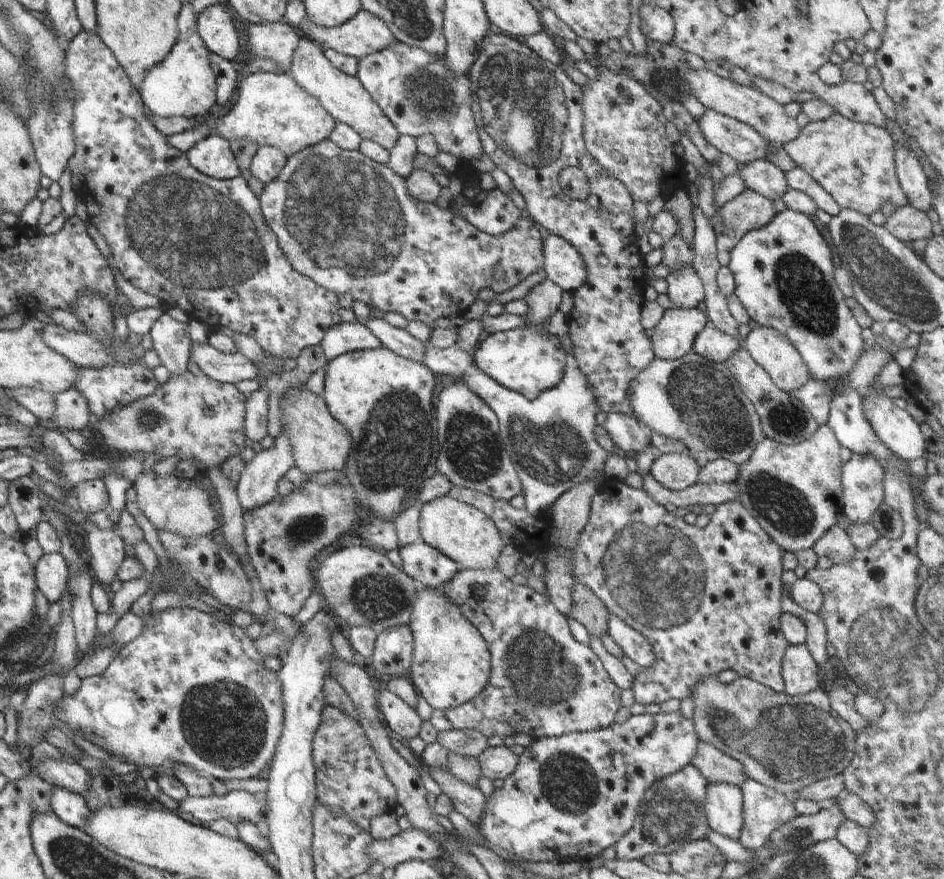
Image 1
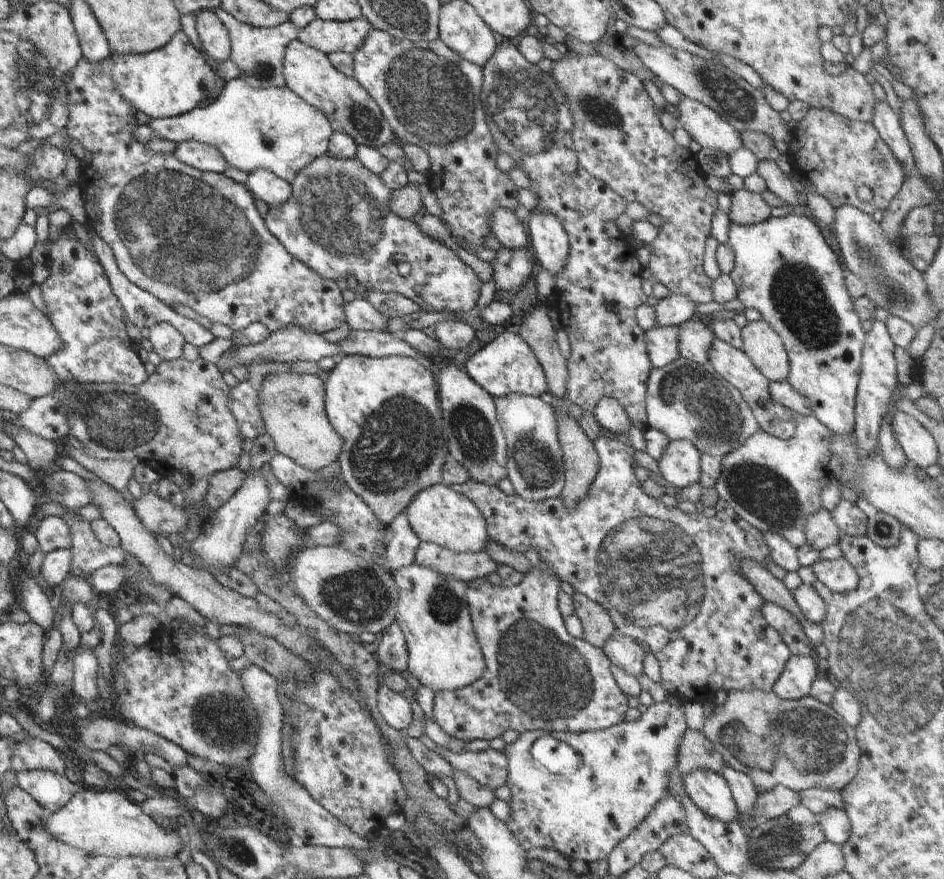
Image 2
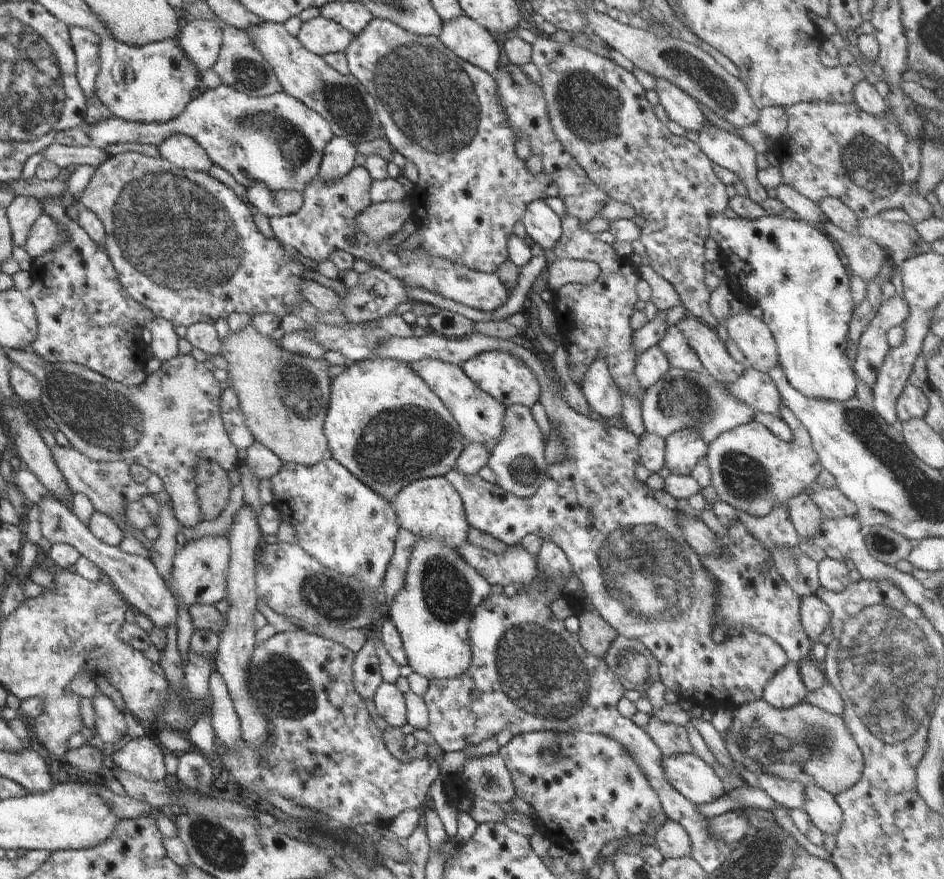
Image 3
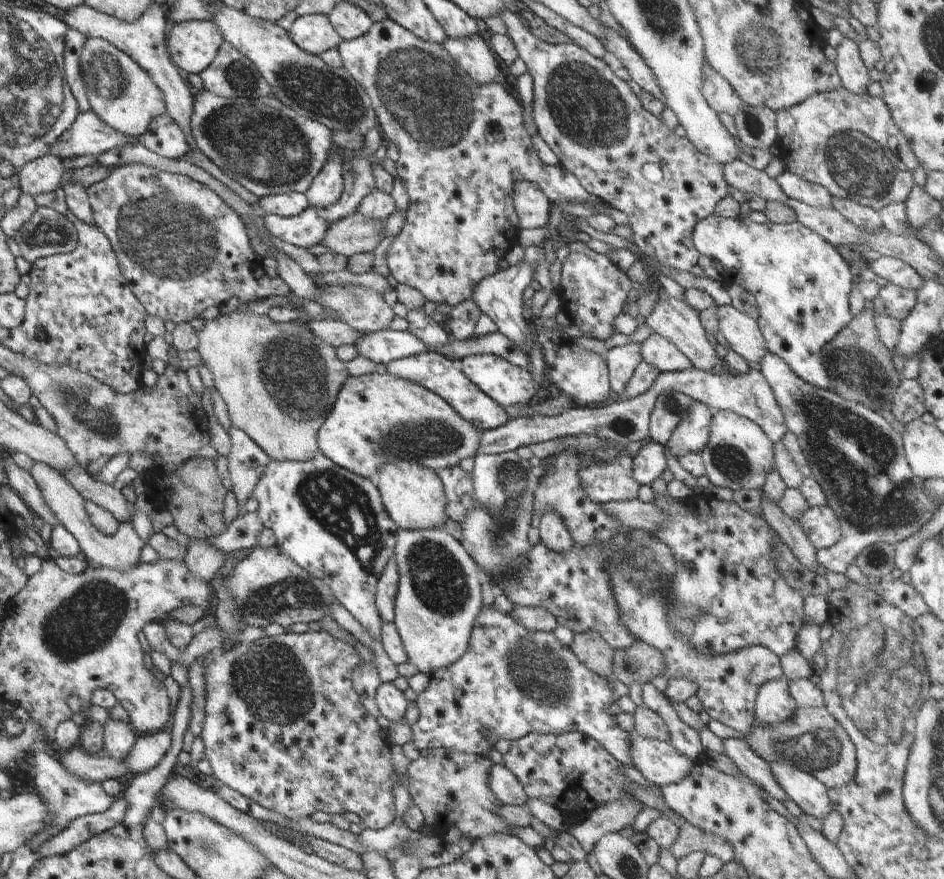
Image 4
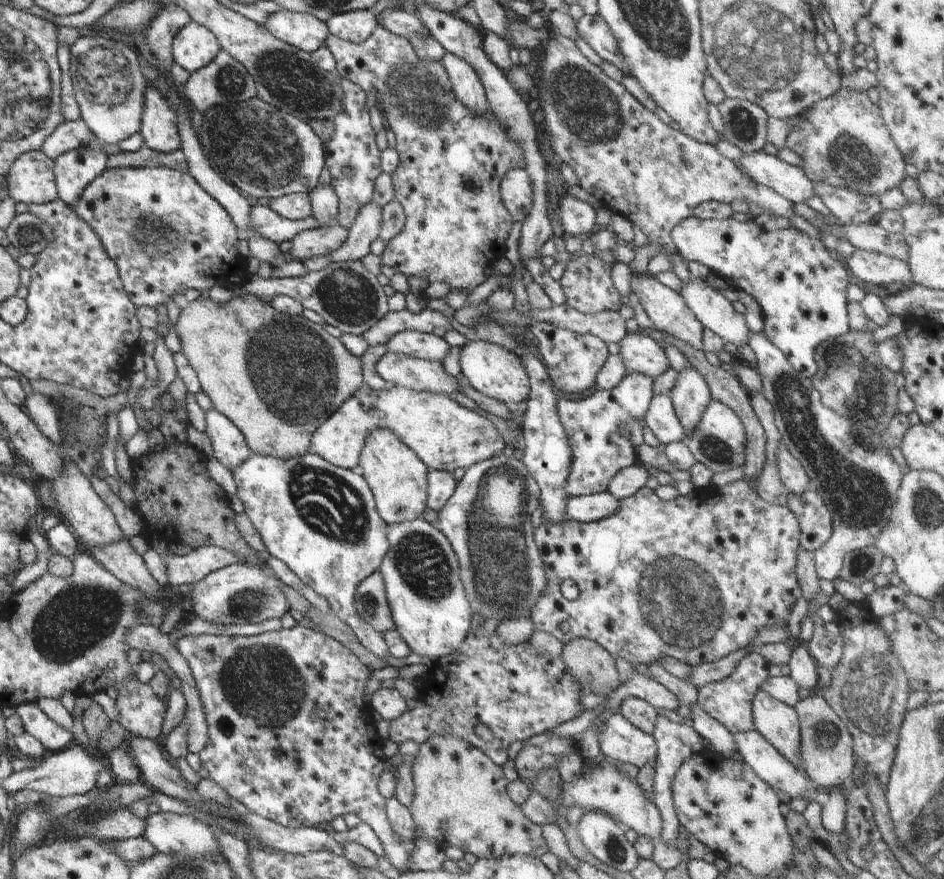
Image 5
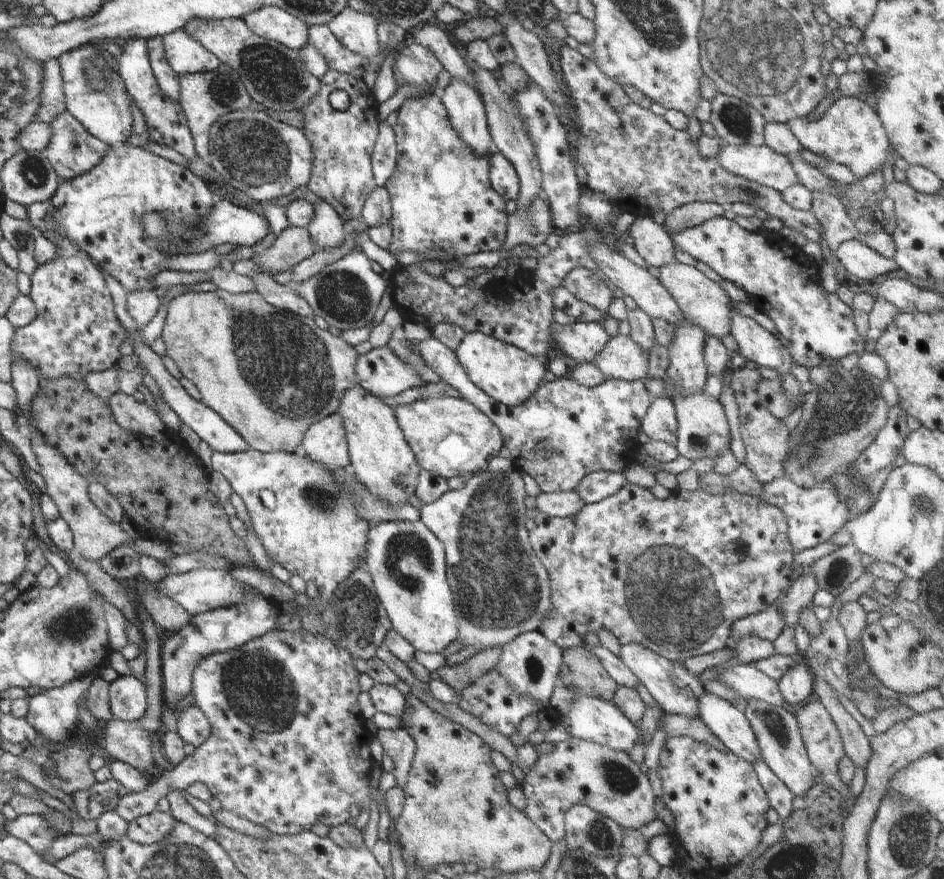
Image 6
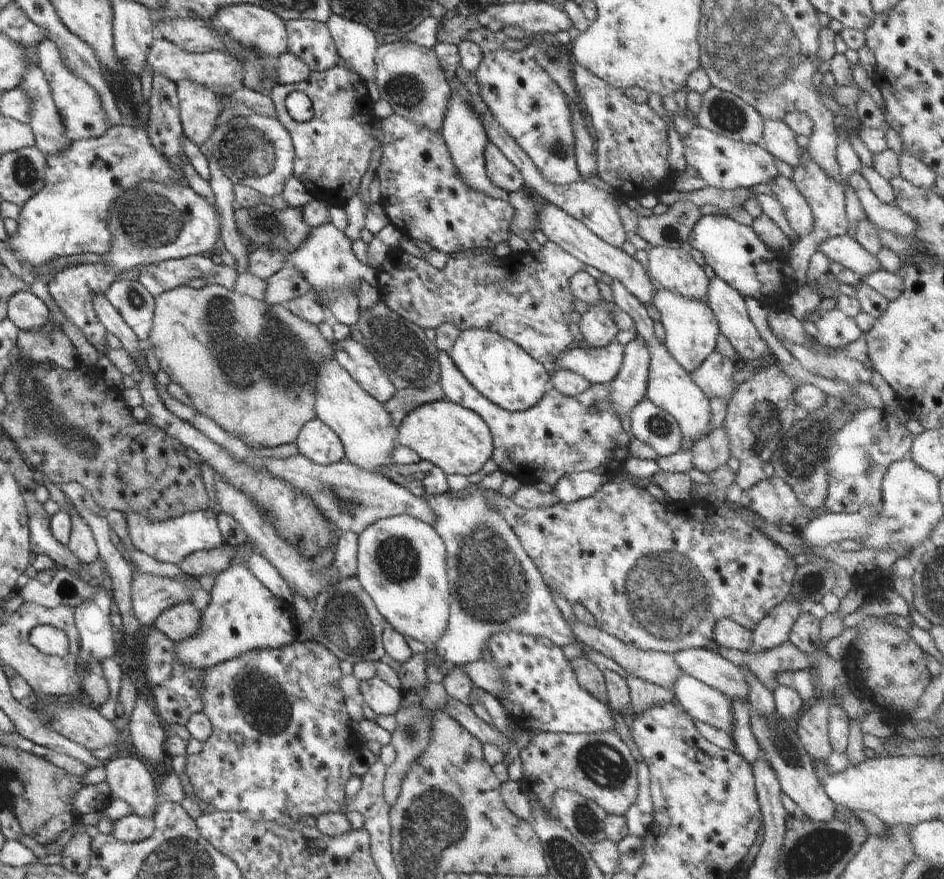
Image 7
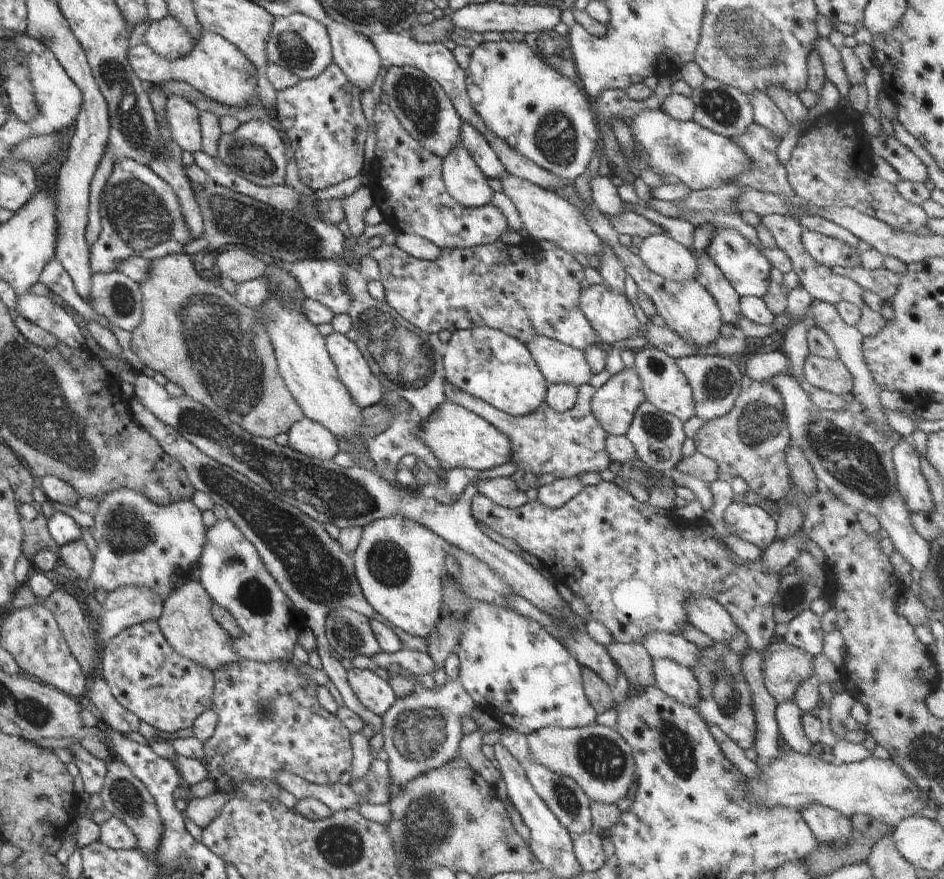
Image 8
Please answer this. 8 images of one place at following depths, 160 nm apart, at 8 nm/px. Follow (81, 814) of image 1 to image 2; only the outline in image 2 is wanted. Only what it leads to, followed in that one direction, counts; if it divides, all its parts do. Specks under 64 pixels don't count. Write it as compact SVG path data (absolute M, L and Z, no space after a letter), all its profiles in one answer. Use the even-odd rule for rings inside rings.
M39 770L16 774L17 785L25 790L46 811L60 810L82 790L82 784L74 784L58 773Z

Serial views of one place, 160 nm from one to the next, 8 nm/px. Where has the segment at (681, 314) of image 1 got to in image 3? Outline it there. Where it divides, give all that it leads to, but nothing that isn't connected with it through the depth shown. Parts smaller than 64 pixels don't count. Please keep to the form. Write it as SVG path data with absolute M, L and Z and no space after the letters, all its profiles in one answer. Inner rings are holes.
M658 345L636 355L635 373L639 383L648 390L658 379L661 379L671 367L664 352Z

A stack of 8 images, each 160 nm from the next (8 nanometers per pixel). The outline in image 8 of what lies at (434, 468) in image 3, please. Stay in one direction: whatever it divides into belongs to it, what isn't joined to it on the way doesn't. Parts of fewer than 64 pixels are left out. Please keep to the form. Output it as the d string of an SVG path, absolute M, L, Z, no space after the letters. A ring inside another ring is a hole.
M448 401L438 406L427 421L420 422L415 435L433 452L440 464L439 477L445 480L453 468L485 471L503 465L511 455L511 444L506 435L476 413ZM306 416L295 422L286 435L290 447L313 459L333 460L332 458L341 451L337 438L325 426Z

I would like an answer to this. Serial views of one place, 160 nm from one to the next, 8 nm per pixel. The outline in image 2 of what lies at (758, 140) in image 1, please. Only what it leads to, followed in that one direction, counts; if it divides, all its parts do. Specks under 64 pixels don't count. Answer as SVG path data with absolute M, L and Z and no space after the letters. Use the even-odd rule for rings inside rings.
M684 97L677 104L680 127L702 147L729 155L743 146L741 132L705 104Z

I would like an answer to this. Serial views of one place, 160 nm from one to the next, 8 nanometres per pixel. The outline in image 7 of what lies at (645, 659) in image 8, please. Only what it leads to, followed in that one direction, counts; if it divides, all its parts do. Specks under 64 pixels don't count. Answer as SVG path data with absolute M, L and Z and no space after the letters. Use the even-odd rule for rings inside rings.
M627 673L627 685L629 686L633 714L639 715L647 711L651 706L672 703L675 694L668 689L644 682L633 674Z

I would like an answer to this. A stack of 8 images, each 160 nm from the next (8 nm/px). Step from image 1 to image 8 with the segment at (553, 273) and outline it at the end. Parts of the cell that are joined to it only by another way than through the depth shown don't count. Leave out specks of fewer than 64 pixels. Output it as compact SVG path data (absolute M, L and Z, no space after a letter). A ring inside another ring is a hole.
M462 121L460 137L470 156L476 161L487 179L498 180L507 172L488 141L471 124Z

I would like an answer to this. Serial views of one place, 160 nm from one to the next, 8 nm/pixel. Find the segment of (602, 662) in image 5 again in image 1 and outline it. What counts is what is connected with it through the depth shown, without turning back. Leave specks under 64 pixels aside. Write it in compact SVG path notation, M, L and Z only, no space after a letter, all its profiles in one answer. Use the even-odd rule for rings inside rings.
M582 583L573 586L572 594L573 610L569 618L577 620L586 630L594 636L608 633L608 619L610 611L608 607L594 594L590 587Z

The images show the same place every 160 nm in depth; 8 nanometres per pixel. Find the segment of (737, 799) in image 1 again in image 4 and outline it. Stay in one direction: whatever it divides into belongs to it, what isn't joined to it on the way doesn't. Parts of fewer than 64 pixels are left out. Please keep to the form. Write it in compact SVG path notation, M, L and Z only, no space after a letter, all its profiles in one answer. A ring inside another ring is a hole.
M634 732L631 736L630 754L633 766L640 771L640 774L643 774L646 780L653 782L660 788L680 782L683 778L686 778L695 764L695 761L691 758L679 753L679 750L675 749L672 743L645 739Z

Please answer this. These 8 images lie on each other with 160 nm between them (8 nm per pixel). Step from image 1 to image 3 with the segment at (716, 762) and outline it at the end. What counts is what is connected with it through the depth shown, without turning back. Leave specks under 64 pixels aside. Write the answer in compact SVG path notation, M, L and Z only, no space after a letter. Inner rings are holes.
M657 714L650 716L649 723L644 728L664 757L695 752L684 726L665 723Z

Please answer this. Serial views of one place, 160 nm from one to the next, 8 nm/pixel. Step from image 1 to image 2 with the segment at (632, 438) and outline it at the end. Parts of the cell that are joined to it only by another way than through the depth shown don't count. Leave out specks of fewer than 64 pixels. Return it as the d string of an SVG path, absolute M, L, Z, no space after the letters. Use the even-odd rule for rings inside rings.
M602 397L594 407L593 413L605 432L622 438L628 436L633 424L617 400Z

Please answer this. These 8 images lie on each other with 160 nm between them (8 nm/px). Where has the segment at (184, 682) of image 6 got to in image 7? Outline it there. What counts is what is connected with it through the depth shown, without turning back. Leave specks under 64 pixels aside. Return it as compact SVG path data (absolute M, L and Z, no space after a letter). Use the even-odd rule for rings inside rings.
M242 544L234 548L237 556L230 566L216 576L210 594L209 605L201 611L197 633L173 642L175 658L190 669L205 669L236 658L245 652L258 649L277 649L297 640L296 620L290 604L275 597L245 567L241 560L250 554Z

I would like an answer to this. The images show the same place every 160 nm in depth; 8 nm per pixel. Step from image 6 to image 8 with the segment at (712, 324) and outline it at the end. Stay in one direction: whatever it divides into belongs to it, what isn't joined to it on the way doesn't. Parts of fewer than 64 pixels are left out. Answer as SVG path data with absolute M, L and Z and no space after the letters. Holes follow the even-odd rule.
M668 234L646 237L637 255L656 274L676 282L694 281L697 260L694 254Z

